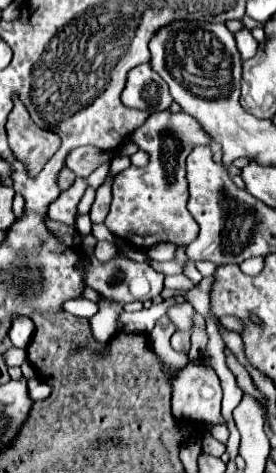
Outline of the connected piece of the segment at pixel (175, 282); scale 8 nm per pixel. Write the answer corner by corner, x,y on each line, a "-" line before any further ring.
171,275
171,277
165,277
165,287
177,289
177,291
189,291
193,283
185,275

